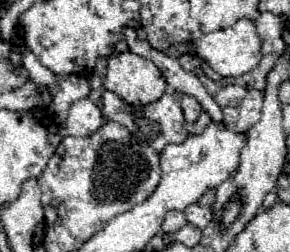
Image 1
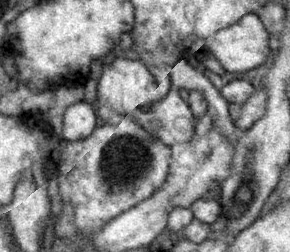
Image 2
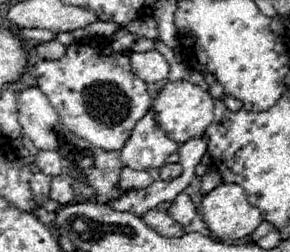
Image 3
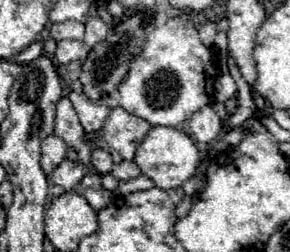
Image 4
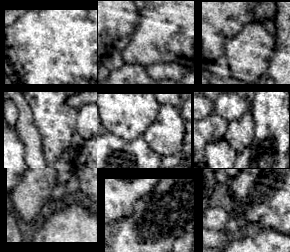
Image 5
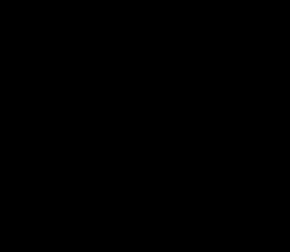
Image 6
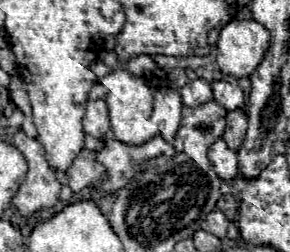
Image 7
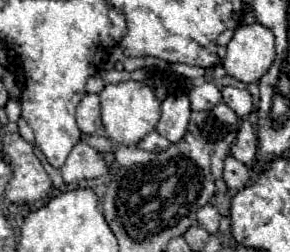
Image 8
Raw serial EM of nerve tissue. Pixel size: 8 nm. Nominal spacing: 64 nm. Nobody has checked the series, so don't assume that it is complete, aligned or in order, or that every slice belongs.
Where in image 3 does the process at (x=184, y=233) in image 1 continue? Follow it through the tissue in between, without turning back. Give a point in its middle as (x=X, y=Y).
(x=39, y=182)

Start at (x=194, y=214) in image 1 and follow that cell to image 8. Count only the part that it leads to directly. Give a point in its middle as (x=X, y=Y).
(x=208, y=218)

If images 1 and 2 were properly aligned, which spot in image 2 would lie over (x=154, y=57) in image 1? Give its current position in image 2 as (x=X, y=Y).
(x=148, y=61)

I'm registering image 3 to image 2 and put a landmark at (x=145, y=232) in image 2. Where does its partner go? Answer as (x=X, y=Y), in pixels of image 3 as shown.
(x=35, y=129)

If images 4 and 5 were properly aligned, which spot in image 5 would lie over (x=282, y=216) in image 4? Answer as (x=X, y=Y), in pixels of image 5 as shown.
(x=35, y=18)

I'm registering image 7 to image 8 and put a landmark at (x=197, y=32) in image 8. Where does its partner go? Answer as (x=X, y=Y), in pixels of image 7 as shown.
(x=189, y=27)

